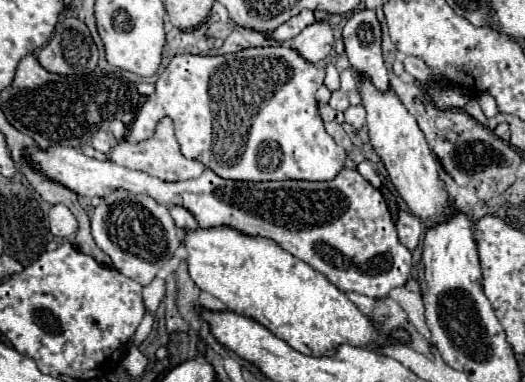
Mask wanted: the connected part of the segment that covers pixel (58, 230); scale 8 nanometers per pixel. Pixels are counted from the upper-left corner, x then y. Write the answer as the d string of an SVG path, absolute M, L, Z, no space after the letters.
M54 205L50 211L50 231L56 237L72 237L78 229L78 221L66 205Z

